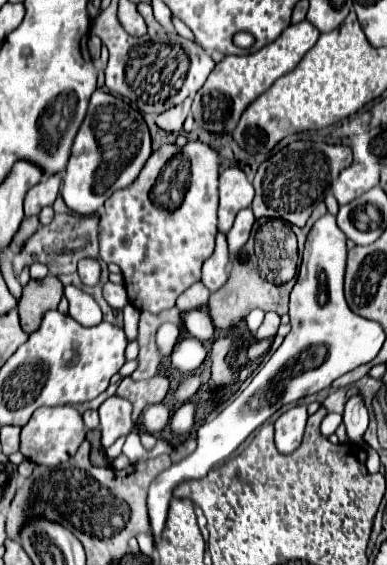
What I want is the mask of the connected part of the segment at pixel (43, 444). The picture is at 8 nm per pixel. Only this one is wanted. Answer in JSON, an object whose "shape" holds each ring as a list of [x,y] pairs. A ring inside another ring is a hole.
{"shape":[[[73,405],[43,407],[37,409],[29,423],[21,429],[21,453],[37,465],[55,467],[69,461],[77,453],[79,445],[85,441],[85,433],[87,429],[83,425],[83,417]]]}

